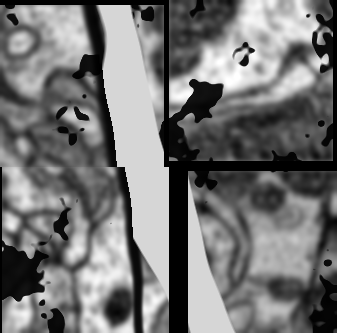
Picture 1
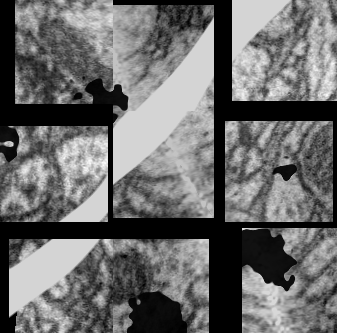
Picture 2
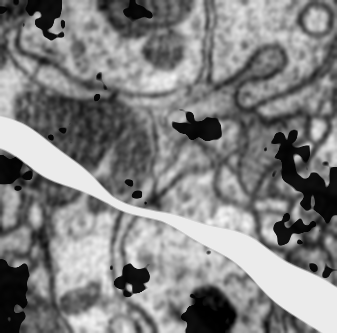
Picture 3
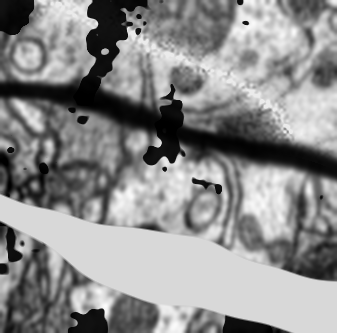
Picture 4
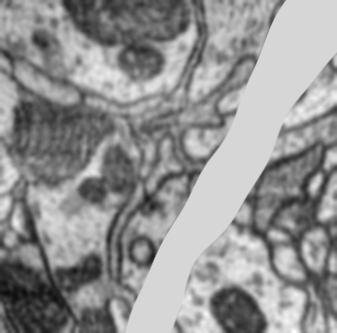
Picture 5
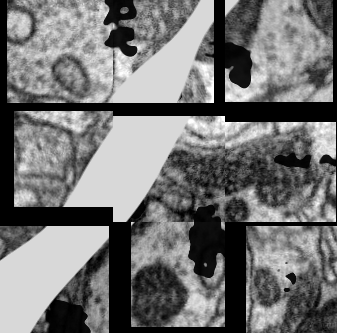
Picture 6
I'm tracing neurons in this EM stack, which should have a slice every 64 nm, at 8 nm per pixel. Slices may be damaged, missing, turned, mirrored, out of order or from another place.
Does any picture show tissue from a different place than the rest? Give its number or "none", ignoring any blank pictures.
2

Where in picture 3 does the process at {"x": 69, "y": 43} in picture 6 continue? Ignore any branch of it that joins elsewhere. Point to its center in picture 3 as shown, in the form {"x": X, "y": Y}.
{"x": 259, "y": 6}

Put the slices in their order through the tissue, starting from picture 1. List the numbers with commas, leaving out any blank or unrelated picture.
1, 3, 5, 4, 6

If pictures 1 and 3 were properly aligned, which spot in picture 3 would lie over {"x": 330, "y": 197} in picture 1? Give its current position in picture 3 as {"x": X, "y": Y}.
{"x": 42, "y": 211}

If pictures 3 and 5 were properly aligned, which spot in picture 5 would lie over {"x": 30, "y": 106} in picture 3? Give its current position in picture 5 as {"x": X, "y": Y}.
{"x": 21, "y": 116}

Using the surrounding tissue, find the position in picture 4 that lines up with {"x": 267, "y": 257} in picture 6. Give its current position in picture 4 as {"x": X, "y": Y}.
{"x": 251, "y": 199}

